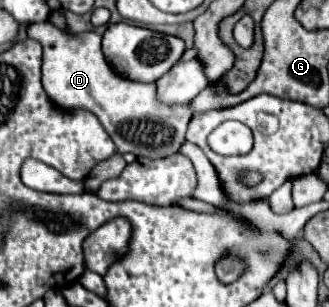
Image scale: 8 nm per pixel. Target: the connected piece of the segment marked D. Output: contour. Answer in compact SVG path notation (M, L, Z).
M46 21L29 24L27 36L42 43L42 85L44 85L46 93L50 95L50 99L54 103L58 103L58 107L64 107L64 109L88 109L88 111L92 111L96 117L100 117L100 123L104 125L104 129L108 131L108 135L112 137L112 141L118 147L118 153L114 157L98 163L92 169L90 177L86 179L86 191L96 193L98 185L102 181L118 177L122 171L122 165L124 165L124 159L122 159L124 153L134 153L136 157L148 157L148 159L162 159L162 157L170 157L170 155L178 153L180 145L184 143L184 133L186 133L188 121L192 119L190 103L166 105L166 103L158 101L158 97L156 97L156 83L134 83L132 79L118 75L112 69L112 65L104 59L102 37L94 31L63 33L50 21Z

